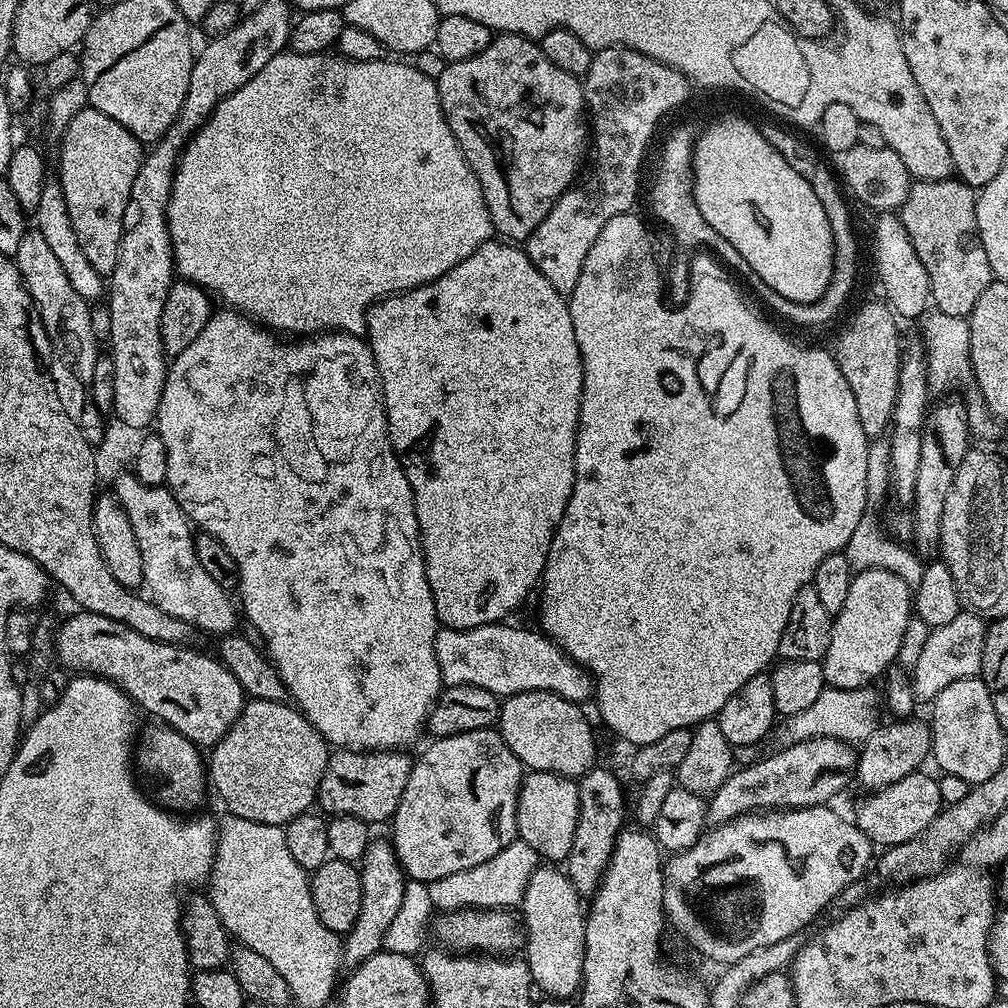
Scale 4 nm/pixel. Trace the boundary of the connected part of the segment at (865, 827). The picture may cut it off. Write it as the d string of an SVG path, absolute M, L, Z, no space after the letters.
M924 770L914 771L906 778L898 778L898 782L877 788L871 794L873 796L866 797L857 806L854 823L876 846L910 842L910 838L922 834L922 830L926 830L926 826L930 826L930 822L934 822L934 818L942 810L940 781L935 775L927 776Z

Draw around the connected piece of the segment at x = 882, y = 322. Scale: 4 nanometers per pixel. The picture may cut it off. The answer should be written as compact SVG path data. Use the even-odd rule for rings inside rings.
M887 303L864 304L852 316L852 321L840 332L836 340L834 355L854 394L854 403L858 406L858 422L870 438L880 438L889 431L898 398L898 374L902 359L900 336L896 333L898 317Z

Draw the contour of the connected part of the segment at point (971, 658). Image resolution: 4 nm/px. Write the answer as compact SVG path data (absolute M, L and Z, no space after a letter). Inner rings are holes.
M962 610L946 626L932 629L930 638L926 638L926 647L918 662L910 669L910 687L917 701L930 702L950 682L958 682L962 678L979 677L982 666L982 646L986 624L981 617L972 612Z

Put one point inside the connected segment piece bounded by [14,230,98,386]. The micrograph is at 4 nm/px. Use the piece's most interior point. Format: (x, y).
(67, 317)

